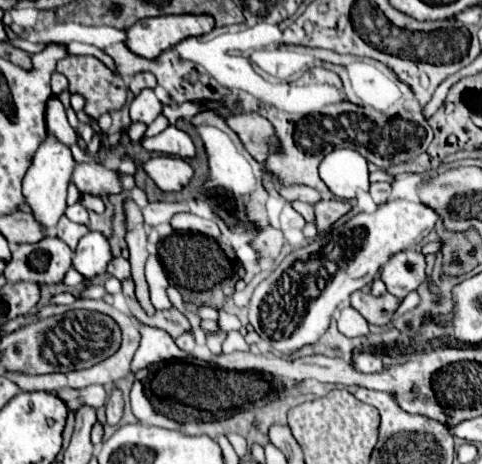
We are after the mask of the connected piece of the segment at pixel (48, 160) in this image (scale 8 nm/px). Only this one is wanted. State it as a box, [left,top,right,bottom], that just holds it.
[23,133,75,233]

